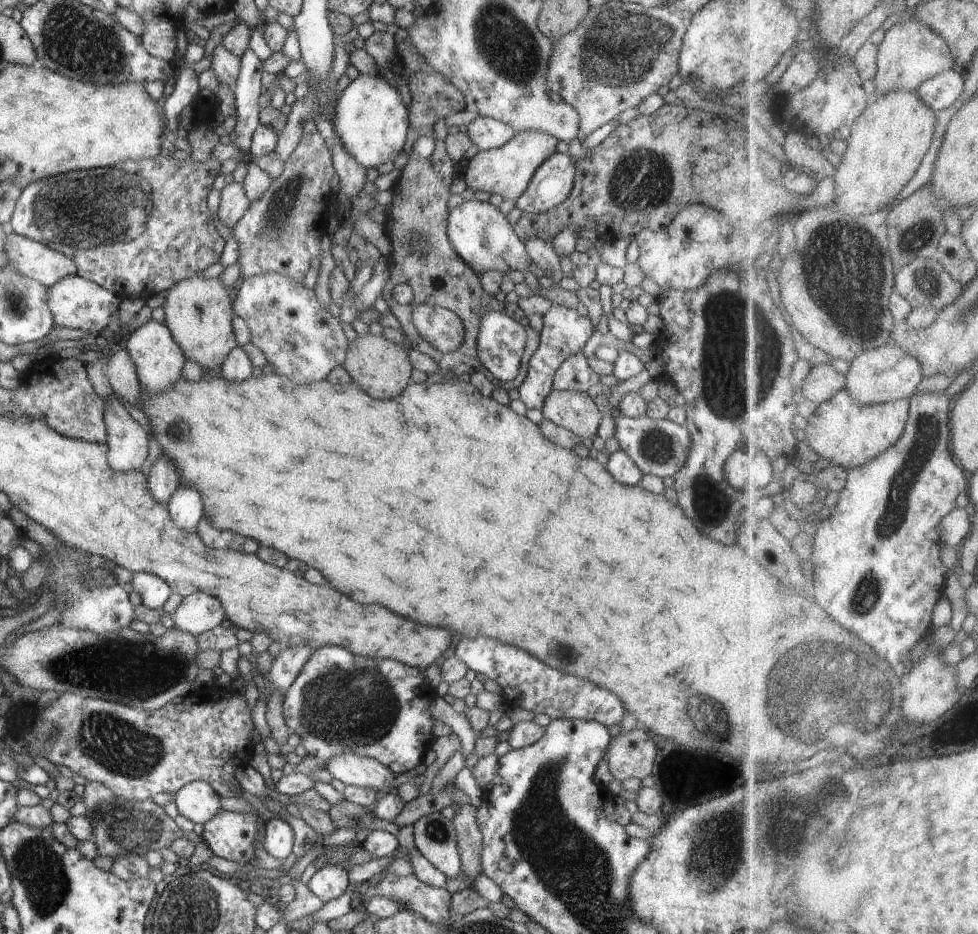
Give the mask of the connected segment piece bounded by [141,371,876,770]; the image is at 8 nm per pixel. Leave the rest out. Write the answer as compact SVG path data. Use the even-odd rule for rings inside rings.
M274 371L273 374L263 373L262 377L250 378L246 382L240 382L240 384L234 384L234 382L227 381L221 376L218 378L210 378L207 382L203 380L203 377L197 382L188 382L182 376L177 380L175 385L168 391L163 391L158 394L151 394L143 392L143 412L147 415L150 421L150 436L154 435L162 445L162 453L165 457L171 458L171 461L177 466L179 475L181 476L181 485L193 486L203 498L203 505L207 517L211 518L213 525L218 527L220 530L232 530L232 532L238 532L238 534L244 534L244 536L250 536L250 538L256 538L262 546L272 546L276 550L282 550L286 556L290 558L298 558L302 560L304 564L308 564L310 568L316 568L330 586L334 586L334 590L338 590L340 594L346 594L350 596L350 600L354 598L356 602L360 602L360 605L368 604L380 604L380 606L386 606L388 610L392 610L394 614L400 614L400 616L406 616L410 620L416 621L421 625L427 627L444 626L448 630L452 630L454 634L463 634L464 639L475 639L478 637L488 637L491 639L498 639L500 642L506 642L506 644L512 646L518 646L520 650L526 650L528 654L537 657L543 663L546 663L550 668L562 671L564 674L572 675L587 681L592 684L615 694L618 698L621 698L625 709L628 713L633 714L636 720L644 730L654 732L662 738L666 738L668 742L676 742L680 746L688 746L688 748L698 748L698 744L706 746L706 748L712 748L712 744L716 748L720 748L718 740L720 738L712 738L704 732L700 732L697 727L697 723L694 719L692 722L692 710L690 708L690 700L692 698L698 698L700 702L700 708L702 710L710 710L714 708L718 710L723 708L726 712L726 720L730 726L740 726L742 728L742 738L734 738L732 736L732 748L724 748L722 752L742 760L742 762L760 762L760 764L768 765L770 762L778 764L778 762L792 762L792 769L796 770L798 764L794 762L802 762L806 758L812 758L818 754L818 744L810 746L810 744L802 744L802 740L796 740L792 736L788 736L780 726L776 726L776 722L772 720L770 712L768 712L768 704L770 704L770 676L772 676L772 670L776 668L776 664L780 662L780 656L792 652L792 648L799 646L802 649L802 644L811 642L816 644L816 640L832 640L832 642L846 642L846 644L852 644L858 648L858 642L860 642L860 650L858 652L864 652L868 656L876 653L875 648L870 646L864 639L860 640L857 634L854 634L849 628L846 628L838 619L835 619L818 601L810 594L804 594L797 591L794 587L786 584L781 578L778 578L775 574L772 574L758 558L758 555L754 553L754 556L748 556L748 553L743 553L742 549L738 544L734 543L731 545L723 545L717 540L712 538L706 538L704 534L700 534L696 530L694 523L690 524L691 520L684 516L684 511L680 508L675 501L669 501L664 495L652 494L647 490L644 490L639 484L622 486L618 482L614 482L614 478L608 474L606 467L601 464L597 459L591 457L581 458L572 449L567 449L561 446L556 446L552 442L548 442L545 436L542 436L539 426L530 422L524 415L519 415L508 405L502 405L495 401L491 396L484 397L473 385L465 382L454 382L450 378L445 379L444 383L429 384L426 388L424 382L412 382L412 386L408 386L400 396L396 396L394 400L372 400L368 394L364 394L356 384L346 384L346 386L334 386L330 382L316 382L314 386L294 386L290 379L284 378Z

